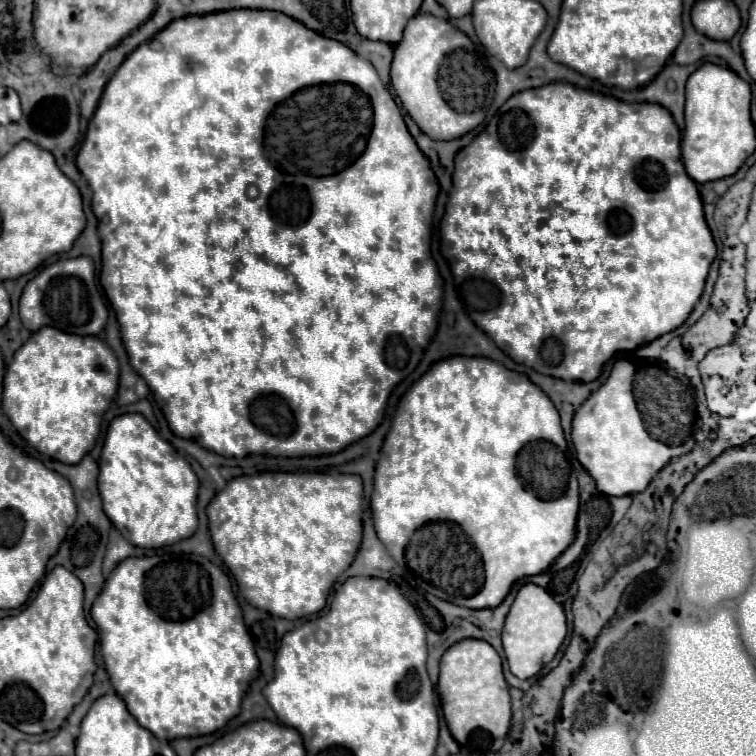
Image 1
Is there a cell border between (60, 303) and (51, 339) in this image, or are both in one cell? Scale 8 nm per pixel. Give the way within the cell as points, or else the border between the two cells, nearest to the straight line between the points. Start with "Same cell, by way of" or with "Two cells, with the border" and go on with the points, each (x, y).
Two cells, with the border (32, 333), (40, 330), (43, 326), (53, 326), (53, 328), (80, 335), (80, 337), (88, 335), (101, 336)

